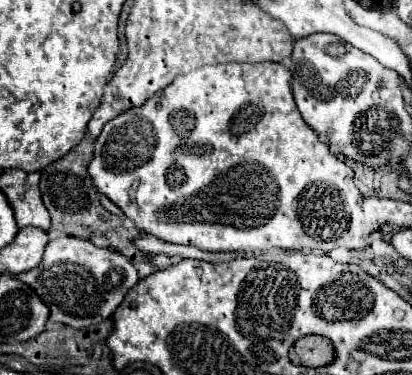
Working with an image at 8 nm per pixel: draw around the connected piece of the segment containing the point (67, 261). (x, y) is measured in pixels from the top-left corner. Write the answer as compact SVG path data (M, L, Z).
M77 236L51 240L39 270L29 270L17 276L43 298L51 310L51 320L73 328L87 328L107 320L123 302L129 288L137 284L137 270L127 256L111 248L97 248L93 242Z

